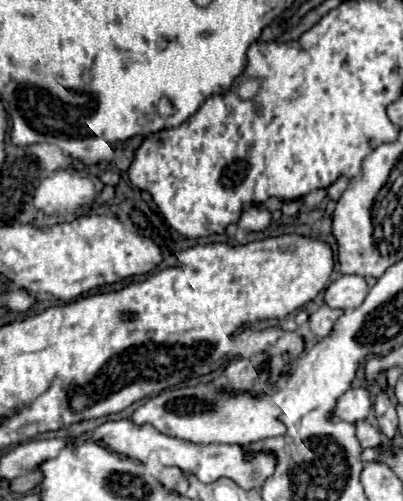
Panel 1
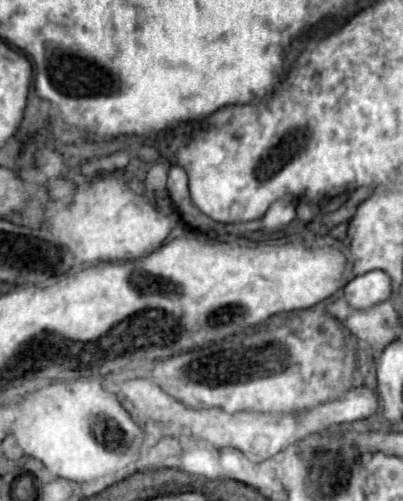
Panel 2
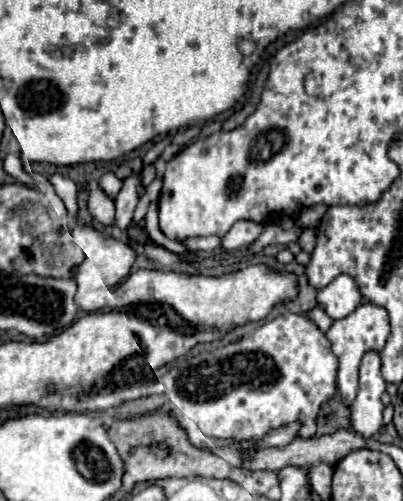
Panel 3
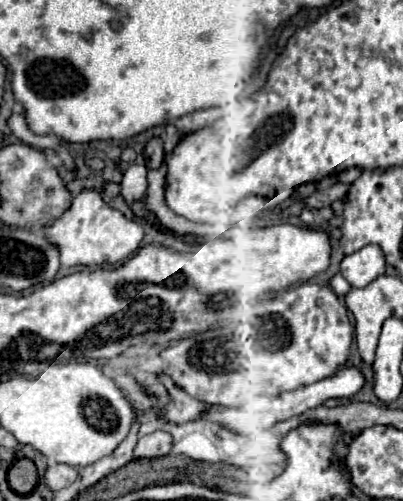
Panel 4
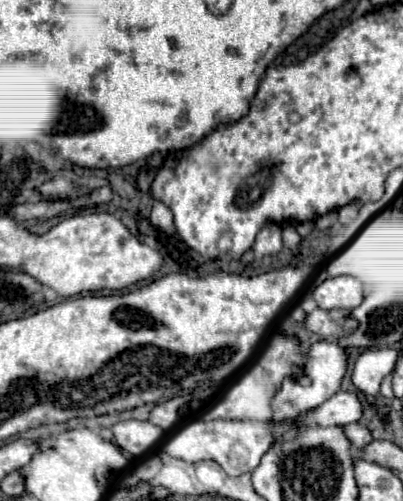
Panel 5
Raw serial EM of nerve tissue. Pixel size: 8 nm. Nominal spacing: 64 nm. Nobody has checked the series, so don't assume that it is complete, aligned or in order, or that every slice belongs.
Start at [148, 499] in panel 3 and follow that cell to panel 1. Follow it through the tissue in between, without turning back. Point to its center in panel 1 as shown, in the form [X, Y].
[174, 479]

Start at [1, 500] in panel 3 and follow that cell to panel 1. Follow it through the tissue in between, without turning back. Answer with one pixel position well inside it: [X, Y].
[22, 486]

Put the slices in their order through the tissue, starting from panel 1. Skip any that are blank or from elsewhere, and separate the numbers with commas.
1, 5, 2, 4, 3

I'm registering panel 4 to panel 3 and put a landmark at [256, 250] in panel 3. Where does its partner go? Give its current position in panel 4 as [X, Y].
[282, 216]

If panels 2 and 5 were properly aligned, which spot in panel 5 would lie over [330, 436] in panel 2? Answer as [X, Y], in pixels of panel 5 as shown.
[309, 446]

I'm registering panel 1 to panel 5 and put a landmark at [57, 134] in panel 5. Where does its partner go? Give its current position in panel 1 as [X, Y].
[58, 139]

